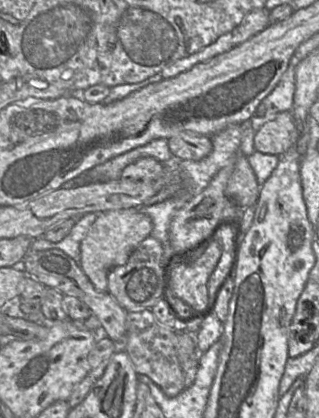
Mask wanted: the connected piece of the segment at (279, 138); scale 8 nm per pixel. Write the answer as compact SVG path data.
M279 112L258 128L254 136L254 146L258 152L279 156L295 146L298 137L299 127L292 112Z

